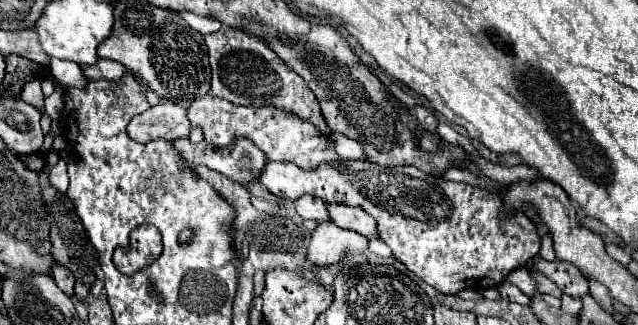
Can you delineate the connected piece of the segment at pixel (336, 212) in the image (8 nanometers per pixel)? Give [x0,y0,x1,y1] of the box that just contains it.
[327,204,379,240]

